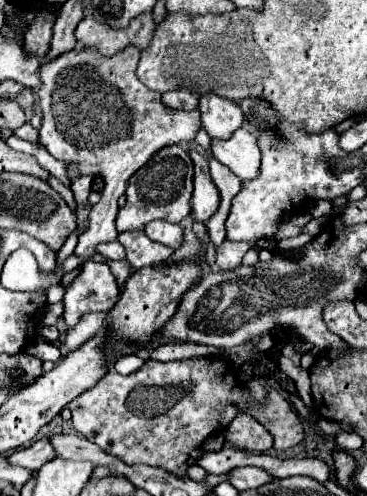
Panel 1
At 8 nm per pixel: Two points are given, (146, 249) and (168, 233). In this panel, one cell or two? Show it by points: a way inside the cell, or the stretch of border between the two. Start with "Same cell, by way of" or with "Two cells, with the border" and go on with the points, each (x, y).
Two cells, with the border (145, 231), (145, 234), (151, 240), (154, 240), (155, 242), (160, 242), (161, 244), (168, 246), (169, 248), (175, 249)

